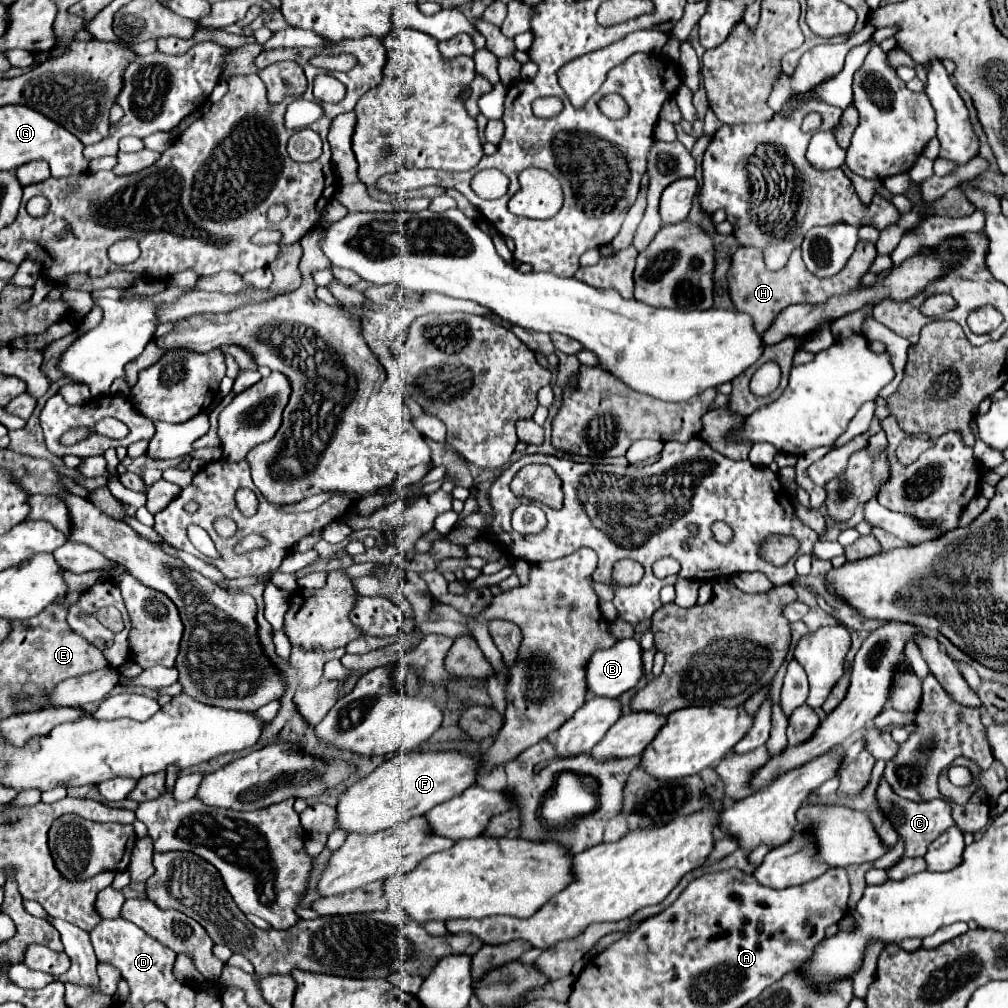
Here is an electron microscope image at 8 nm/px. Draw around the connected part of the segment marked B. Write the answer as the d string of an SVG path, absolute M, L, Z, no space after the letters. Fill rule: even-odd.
M618 639L616 645L594 651L586 663L586 687L588 687L586 699L593 696L617 698L620 693L632 689L638 683L644 669L640 651L642 649L636 639Z

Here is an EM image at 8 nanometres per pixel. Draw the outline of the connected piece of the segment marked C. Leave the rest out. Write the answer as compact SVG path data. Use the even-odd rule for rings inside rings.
M884 777L880 779L878 789L876 789L876 805L884 813L884 817L894 825L896 833L904 841L904 855L908 855L908 857L922 857L924 851L928 849L928 845L940 833L944 833L946 829L950 829L954 825L948 801L944 801L944 799L932 799L932 801L916 803L916 801L904 799L904 797L900 797L900 795L894 793L894 789L890 787L890 783Z

